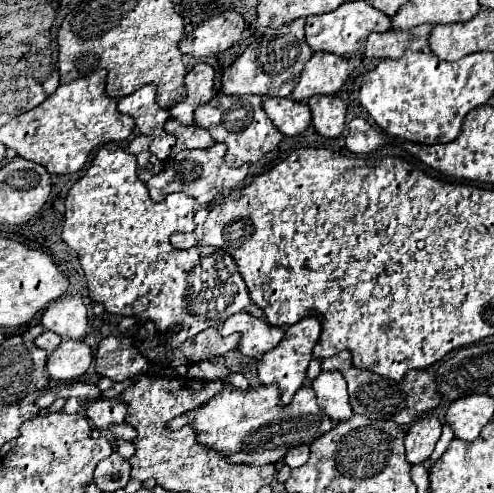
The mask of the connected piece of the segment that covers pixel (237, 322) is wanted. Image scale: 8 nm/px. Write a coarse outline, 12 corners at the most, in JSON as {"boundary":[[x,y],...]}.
{"boundary":[[245,311],[223,323],[221,335],[241,335],[237,349],[259,359],[283,339],[283,329]]}

